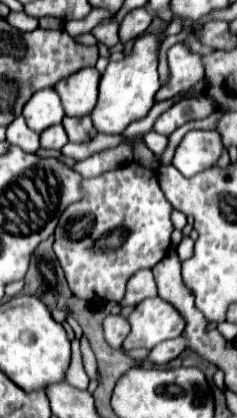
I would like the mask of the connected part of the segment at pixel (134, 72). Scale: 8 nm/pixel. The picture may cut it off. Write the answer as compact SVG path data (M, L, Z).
M158 33L142 35L136 39L134 49L130 55L126 55L122 61L110 61L104 75L100 77L98 85L98 103L90 115L94 127L98 133L110 133L118 135L122 133L132 121L144 119L148 111L154 105L154 93L160 87L160 77L158 77L158 59L156 59L156 49L158 49Z

